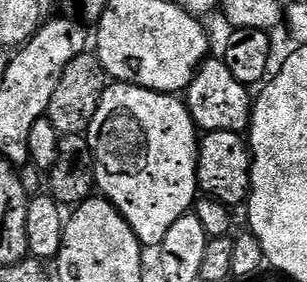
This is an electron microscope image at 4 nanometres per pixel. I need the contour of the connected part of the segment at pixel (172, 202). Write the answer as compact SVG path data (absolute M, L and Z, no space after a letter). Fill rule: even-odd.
M114 82L107 85L102 93L100 108L96 108L96 116L92 120L90 130L95 133L92 158L98 169L96 186L101 197L122 213L143 247L161 247L164 236L168 236L168 228L172 228L172 224L176 224L180 216L191 213L200 194L198 189L200 131L194 125L190 109L181 97L161 94L127 82Z

